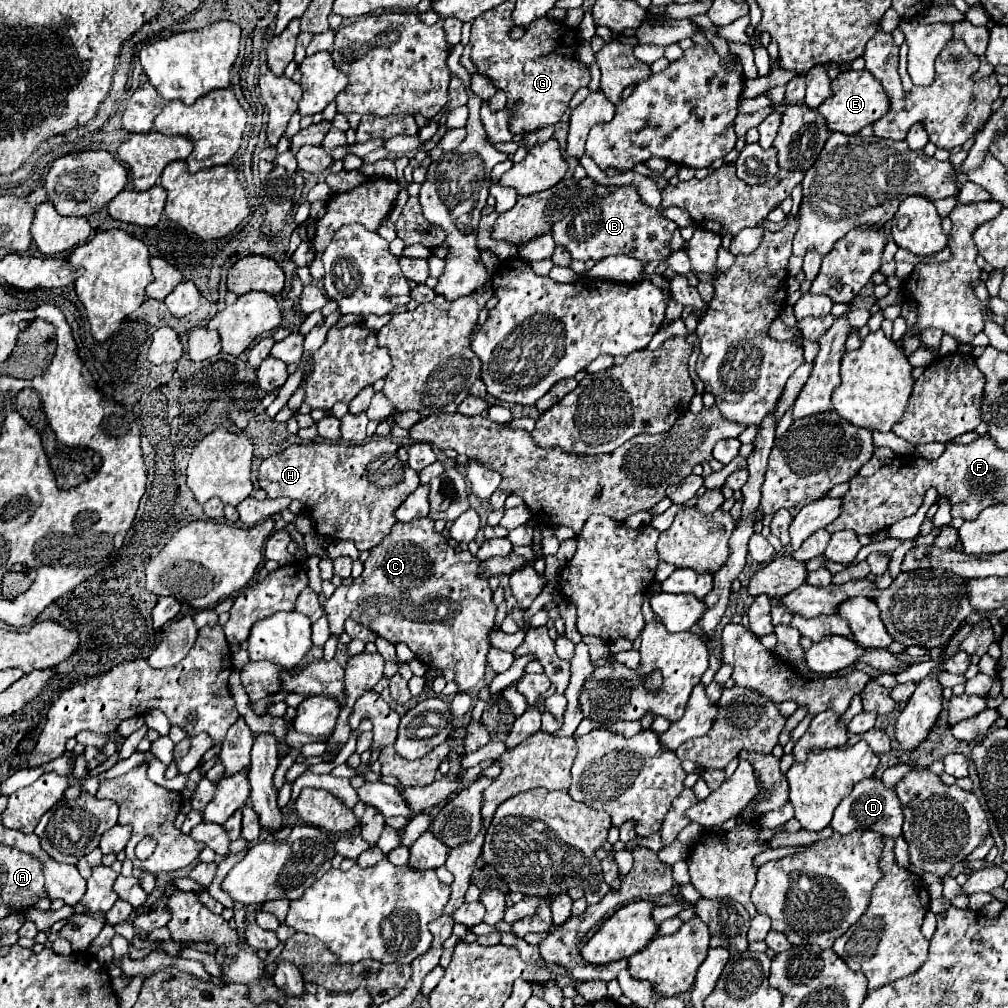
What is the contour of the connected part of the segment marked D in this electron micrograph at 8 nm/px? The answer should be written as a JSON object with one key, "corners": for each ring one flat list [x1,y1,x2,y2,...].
{"corners":[[869,777,865,781,859,781,853,791,841,801,841,805,837,807,831,827,833,831,845,835,851,833,853,829,873,829,881,835,893,837,897,839,901,835,901,825,903,825,903,813,901,813,901,803,897,799,895,789,889,789,883,785,881,779]]}

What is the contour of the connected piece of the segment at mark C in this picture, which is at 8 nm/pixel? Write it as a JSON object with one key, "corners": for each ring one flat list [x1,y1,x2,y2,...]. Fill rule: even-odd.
{"corners":[[423,517,409,523,395,523,391,533,369,551,369,559,365,561,361,577,355,579,349,587,337,587,335,593,325,601,323,609,331,635,339,637,343,633,343,623,351,617,393,645,403,641,423,665,437,671,453,669,457,675,455,683,459,685,459,691,471,691,485,675,487,653,491,649,489,633,497,629,497,607,493,603,493,591,489,583,479,577,479,567,481,561,475,555,471,555,467,549,453,549,447,539,433,529,433,519]]}

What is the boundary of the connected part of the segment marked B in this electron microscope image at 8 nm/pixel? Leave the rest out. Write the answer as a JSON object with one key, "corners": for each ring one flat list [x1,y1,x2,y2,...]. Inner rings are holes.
{"corners":[[625,185,611,191,607,197,597,197,595,205,581,209,581,213,569,213,557,225,553,225,553,237,557,245,565,245,577,261,601,261,609,255,631,255,639,261,665,261,671,255,669,243,677,225,665,219,657,209,645,205,637,193,637,187]]}

